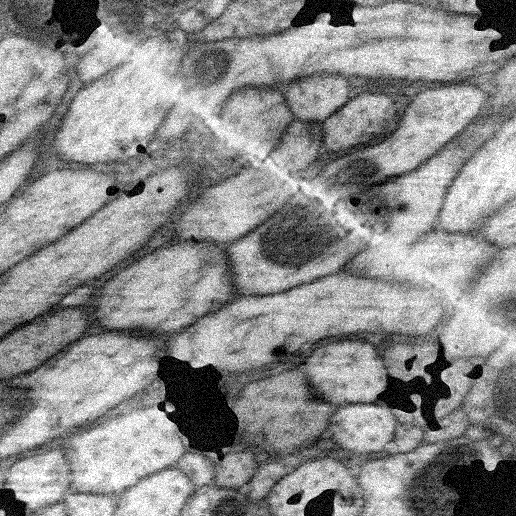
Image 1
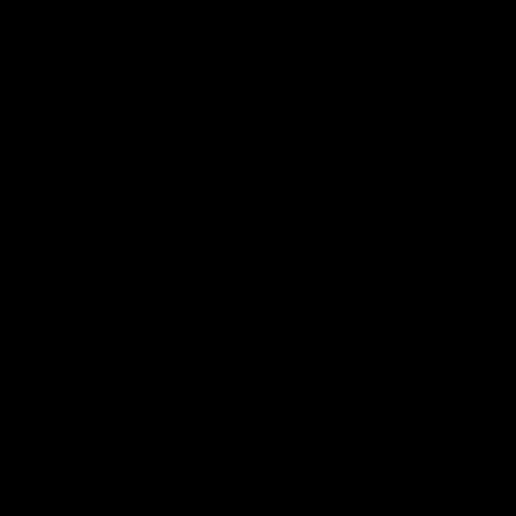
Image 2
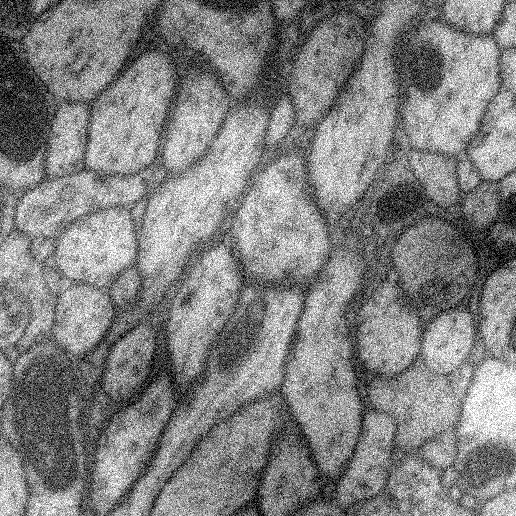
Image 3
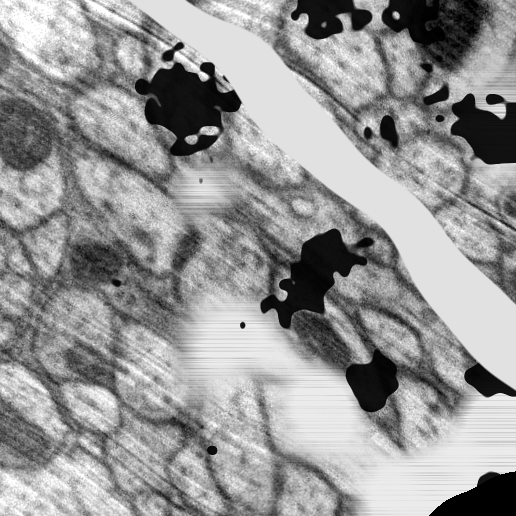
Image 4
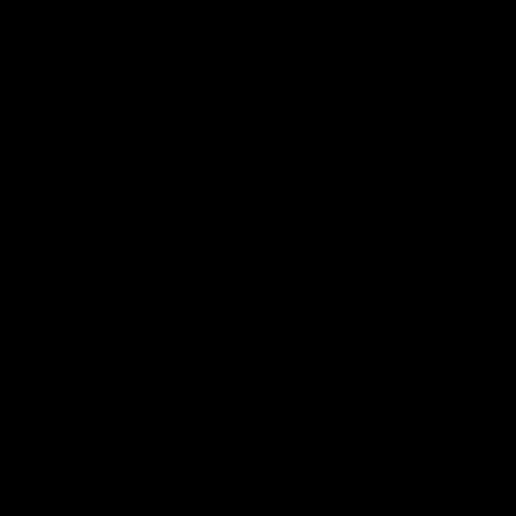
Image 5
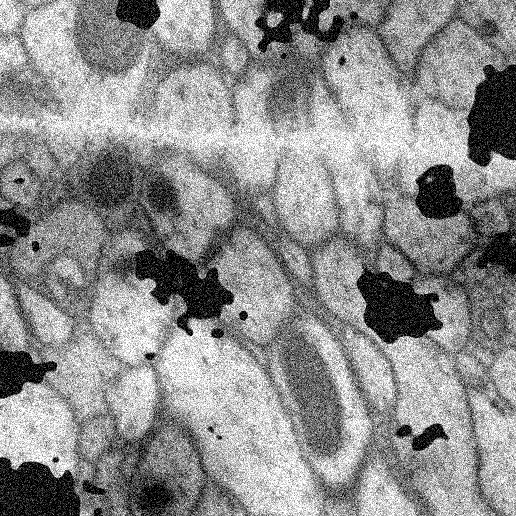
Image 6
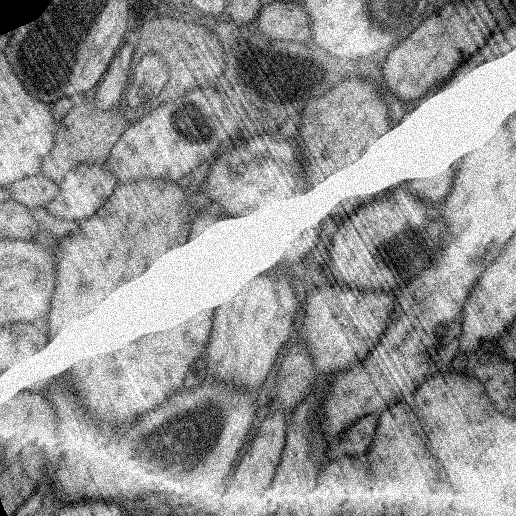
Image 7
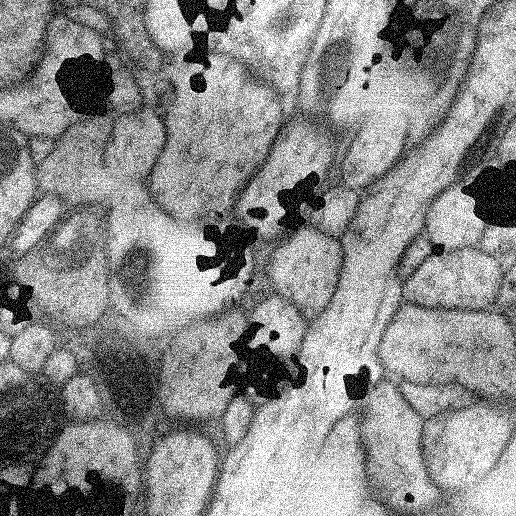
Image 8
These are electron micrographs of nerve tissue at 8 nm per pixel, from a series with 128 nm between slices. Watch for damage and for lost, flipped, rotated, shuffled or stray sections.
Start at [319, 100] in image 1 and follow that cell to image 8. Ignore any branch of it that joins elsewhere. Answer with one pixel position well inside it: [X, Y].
[457, 219]

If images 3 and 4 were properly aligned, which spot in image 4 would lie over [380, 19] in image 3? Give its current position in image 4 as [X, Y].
[45, 91]

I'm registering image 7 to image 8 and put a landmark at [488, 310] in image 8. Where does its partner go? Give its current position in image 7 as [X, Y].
[449, 475]

